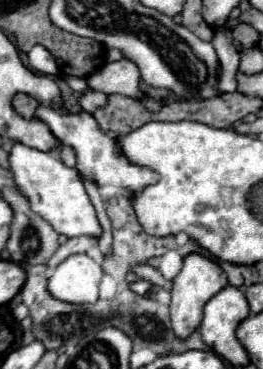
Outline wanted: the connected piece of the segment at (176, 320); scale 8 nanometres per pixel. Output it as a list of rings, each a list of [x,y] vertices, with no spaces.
[[[187,254],[183,260],[183,268],[181,272],[173,278],[173,288],[171,288],[171,324],[173,330],[179,338],[187,338],[199,324],[203,318],[203,306],[211,300],[211,296],[215,296],[221,288],[225,288],[227,282],[227,274],[223,272],[223,268],[213,262],[211,258],[203,256],[203,254]]]

